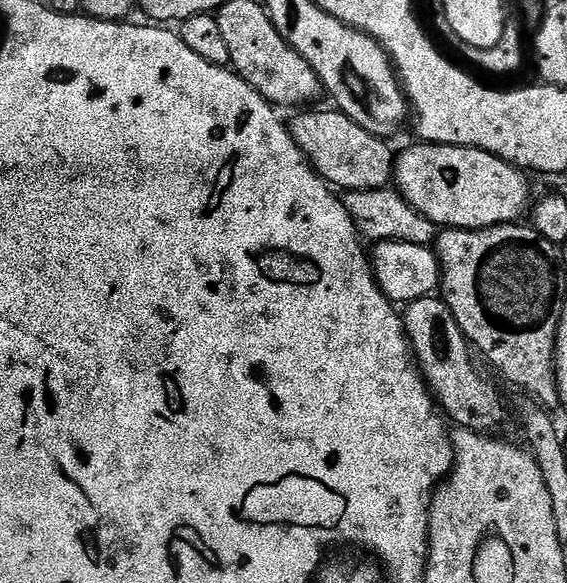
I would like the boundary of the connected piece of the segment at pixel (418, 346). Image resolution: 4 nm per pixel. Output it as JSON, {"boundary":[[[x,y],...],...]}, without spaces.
{"boundary":[[[438,296],[421,298],[405,307],[404,321],[406,324],[406,335],[410,337],[410,348],[416,359],[416,365],[426,385],[430,387],[435,403],[440,407],[443,415],[455,427],[464,430],[497,431],[494,429],[506,418],[506,406],[502,403],[502,398],[498,395],[497,388],[478,371],[478,366],[474,363],[475,355],[472,353],[472,347],[467,342],[460,324],[456,322],[456,316],[448,308],[448,304]]]}

